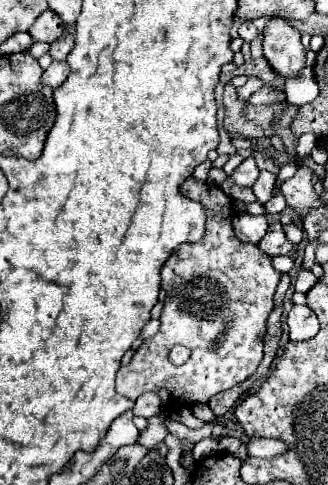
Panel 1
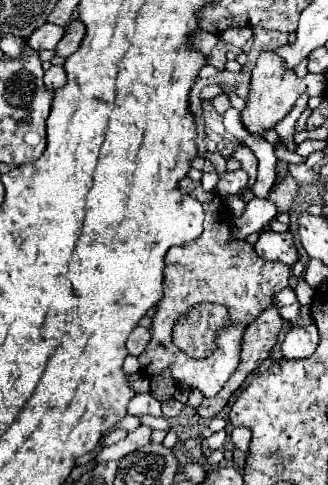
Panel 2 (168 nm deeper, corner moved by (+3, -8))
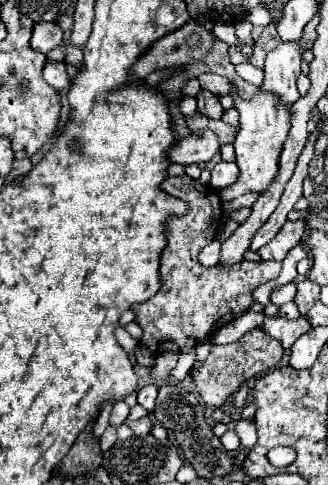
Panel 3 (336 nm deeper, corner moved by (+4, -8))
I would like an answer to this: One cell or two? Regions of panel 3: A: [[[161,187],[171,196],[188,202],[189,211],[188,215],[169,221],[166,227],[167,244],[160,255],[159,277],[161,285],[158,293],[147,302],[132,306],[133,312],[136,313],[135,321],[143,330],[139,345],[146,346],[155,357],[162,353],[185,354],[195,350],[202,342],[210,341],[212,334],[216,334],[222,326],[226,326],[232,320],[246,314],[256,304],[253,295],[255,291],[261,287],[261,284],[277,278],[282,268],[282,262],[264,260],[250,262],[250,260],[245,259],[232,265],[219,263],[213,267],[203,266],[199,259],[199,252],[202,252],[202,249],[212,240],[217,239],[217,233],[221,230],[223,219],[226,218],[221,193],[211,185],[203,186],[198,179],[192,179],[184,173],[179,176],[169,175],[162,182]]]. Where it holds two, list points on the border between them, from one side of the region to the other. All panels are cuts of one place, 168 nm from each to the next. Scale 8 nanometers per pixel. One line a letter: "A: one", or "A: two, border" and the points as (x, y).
A: one

